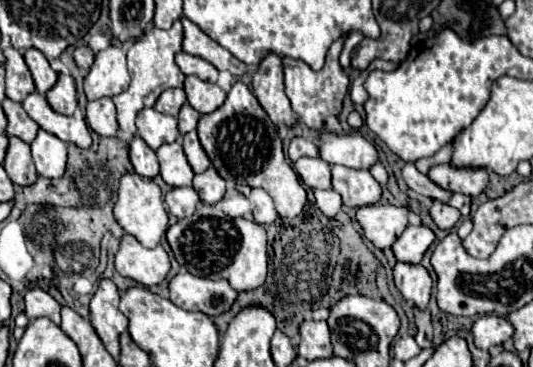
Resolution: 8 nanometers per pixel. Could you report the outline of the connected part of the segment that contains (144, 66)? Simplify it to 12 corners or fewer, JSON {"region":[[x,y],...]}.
{"region":[[151,27],[127,49],[131,85],[113,97],[119,131],[135,137],[137,113],[183,87],[175,63],[183,27]]}

